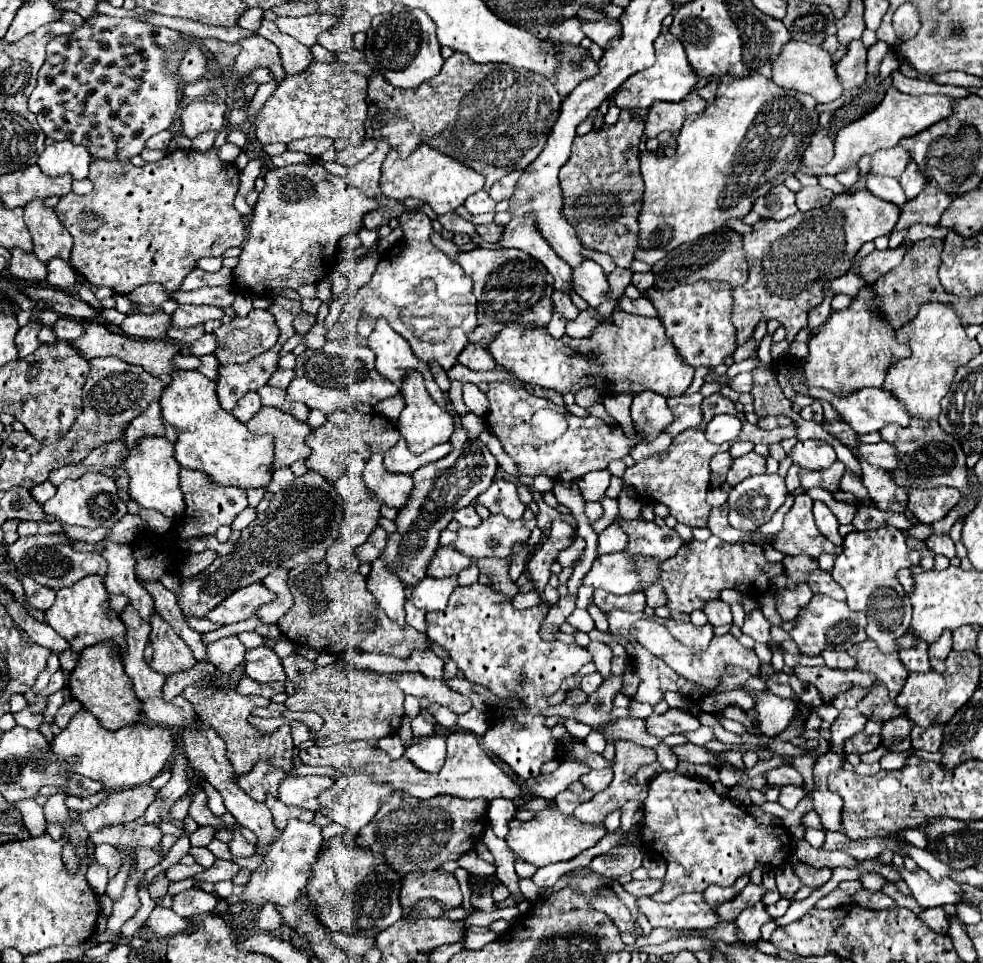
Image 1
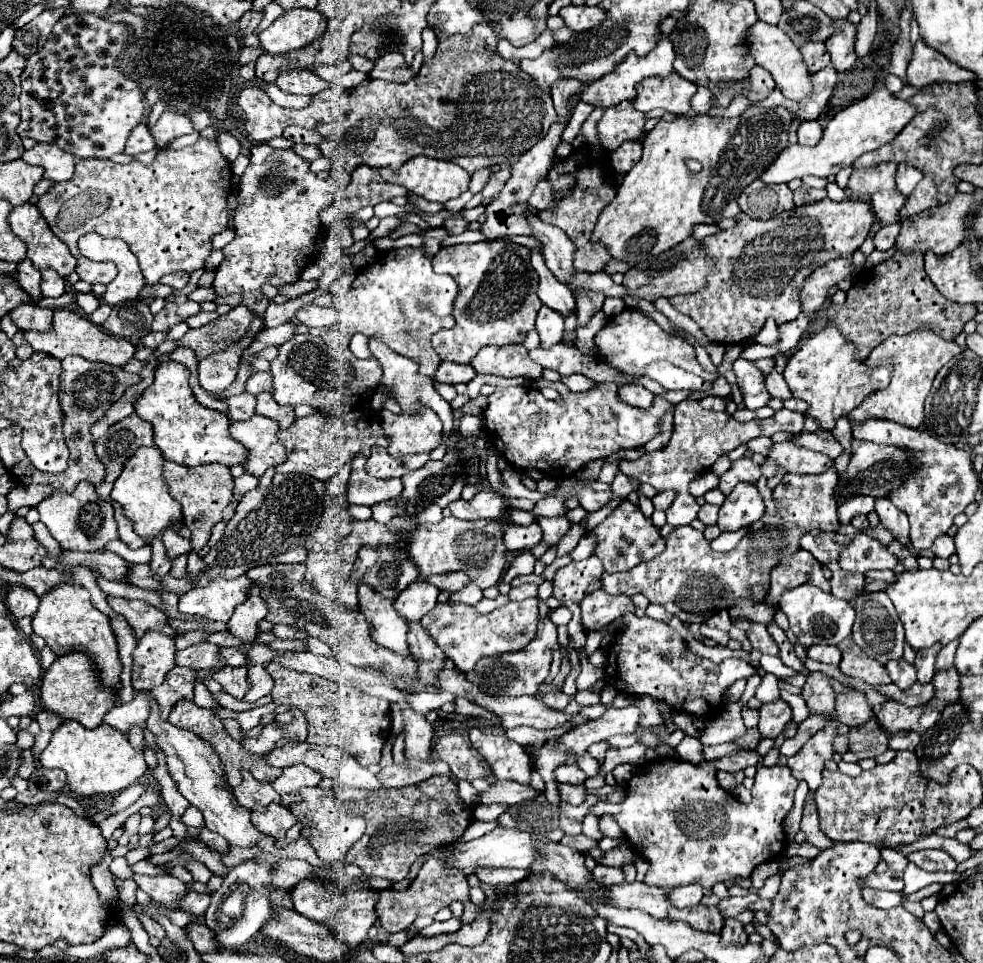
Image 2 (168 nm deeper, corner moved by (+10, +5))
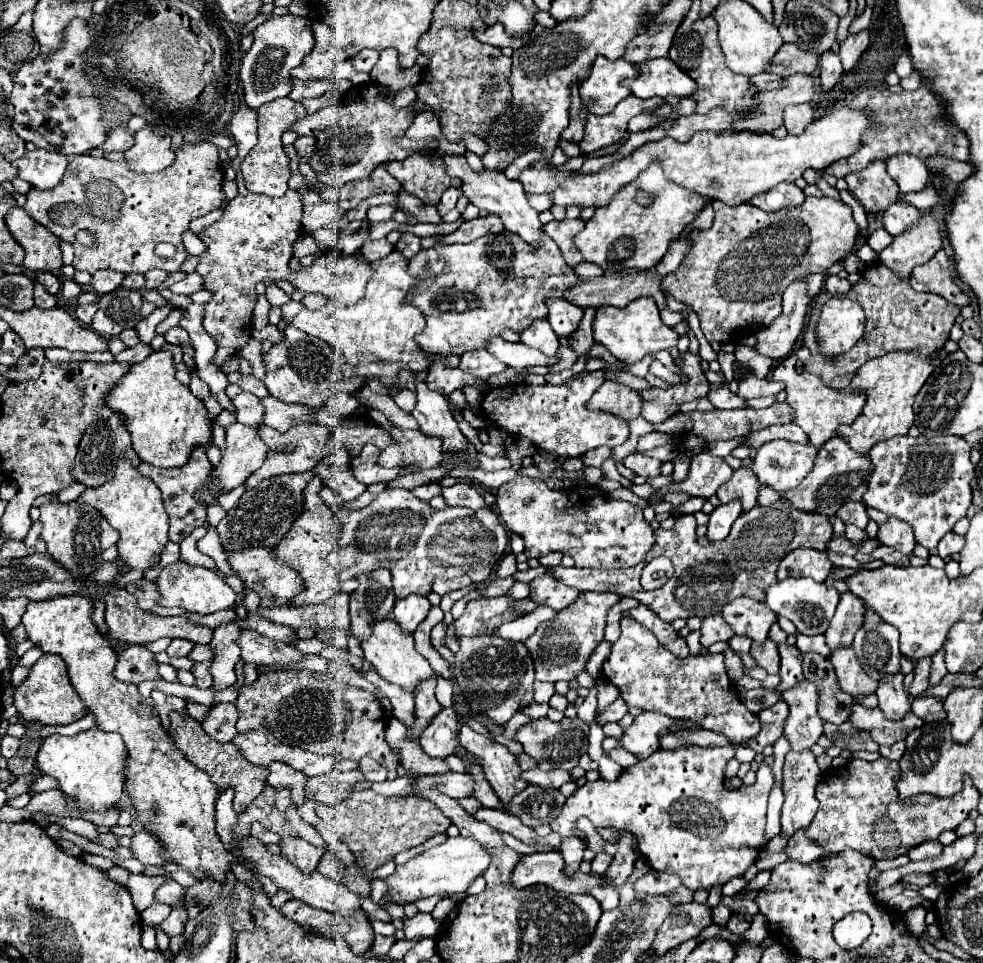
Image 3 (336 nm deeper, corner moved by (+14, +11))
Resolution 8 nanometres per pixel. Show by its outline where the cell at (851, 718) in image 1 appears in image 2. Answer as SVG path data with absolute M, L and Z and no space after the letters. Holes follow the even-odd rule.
M832 719L824 729L814 733L796 755L792 755L788 759L788 767L790 767L792 775L798 781L806 781L810 791L816 791L820 787L820 783L822 783L820 773L824 769L824 763L828 759L832 759L836 753L832 747L832 741L838 735L838 725L840 725L840 721Z

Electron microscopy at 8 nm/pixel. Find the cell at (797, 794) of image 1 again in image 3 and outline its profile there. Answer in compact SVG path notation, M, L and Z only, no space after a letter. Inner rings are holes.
M734 745L726 747L678 747L678 749L658 749L650 759L640 761L622 771L616 781L598 779L586 783L572 797L568 797L562 813L550 823L550 829L562 839L578 837L576 821L578 817L588 817L594 827L612 827L622 833L634 835L642 857L650 863L654 871L664 871L678 875L682 885L690 891L710 891L716 885L724 885L734 877L740 877L758 857L758 847L766 845L766 807L768 793L774 785L774 775L768 765L760 765L758 779L754 785L742 785L736 791L724 787L726 763L734 759Z

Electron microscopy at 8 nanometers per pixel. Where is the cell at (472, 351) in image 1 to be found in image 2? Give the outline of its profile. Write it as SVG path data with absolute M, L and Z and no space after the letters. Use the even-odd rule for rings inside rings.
M442 361L434 379L436 381L446 381L446 383L468 383L476 371L470 367L470 363L454 363L454 361Z

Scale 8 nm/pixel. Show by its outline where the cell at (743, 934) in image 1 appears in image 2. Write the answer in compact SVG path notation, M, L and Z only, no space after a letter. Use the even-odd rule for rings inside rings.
M734 917L724 919L724 927L720 935L722 939L726 939L726 943L746 943L748 941L748 933L744 931L744 925Z

